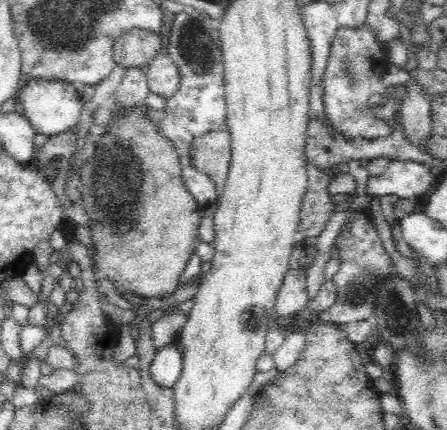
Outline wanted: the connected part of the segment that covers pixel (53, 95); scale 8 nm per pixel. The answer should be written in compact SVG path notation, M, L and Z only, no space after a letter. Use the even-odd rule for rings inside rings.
M34 79L23 82L16 96L19 111L26 117L37 134L54 136L76 128L79 124L84 101L78 86L66 81L45 81Z

